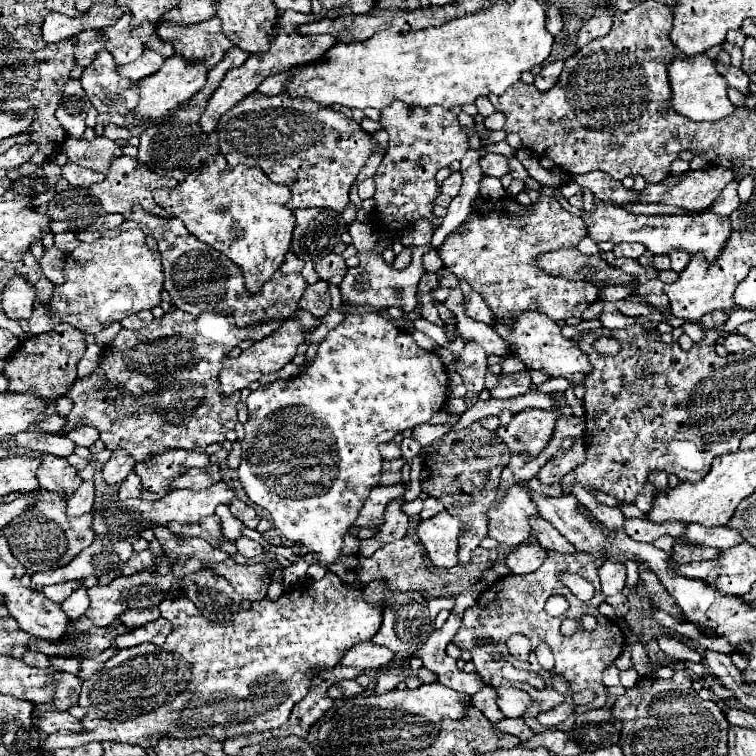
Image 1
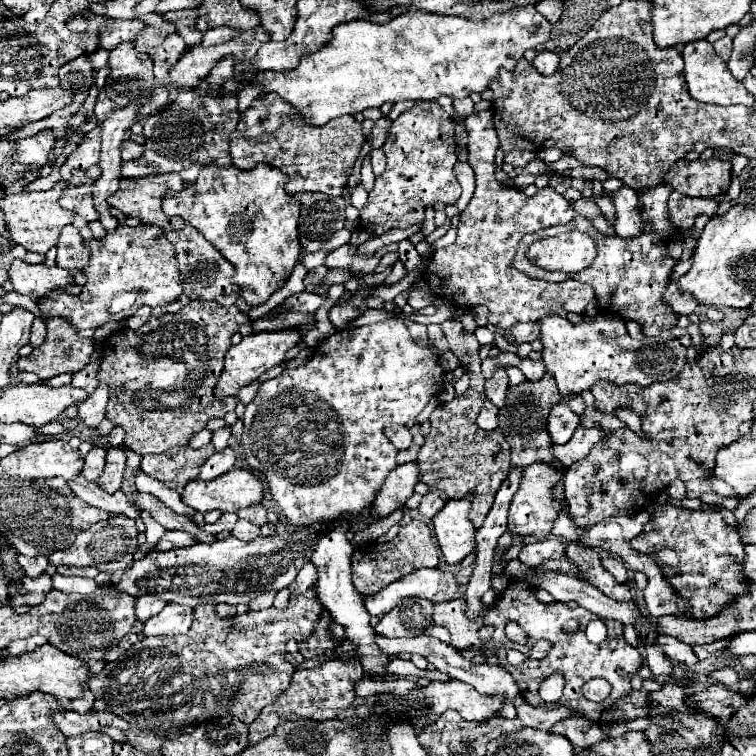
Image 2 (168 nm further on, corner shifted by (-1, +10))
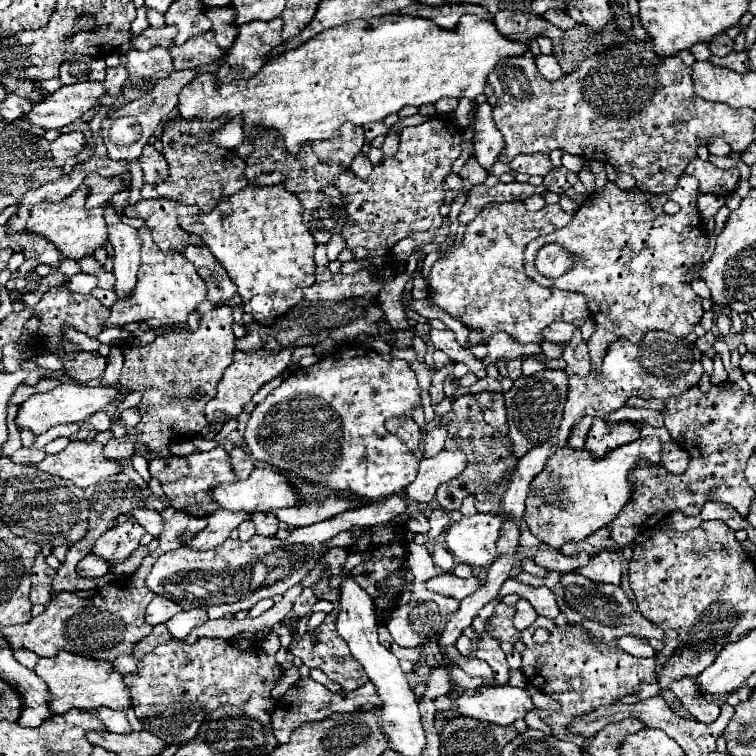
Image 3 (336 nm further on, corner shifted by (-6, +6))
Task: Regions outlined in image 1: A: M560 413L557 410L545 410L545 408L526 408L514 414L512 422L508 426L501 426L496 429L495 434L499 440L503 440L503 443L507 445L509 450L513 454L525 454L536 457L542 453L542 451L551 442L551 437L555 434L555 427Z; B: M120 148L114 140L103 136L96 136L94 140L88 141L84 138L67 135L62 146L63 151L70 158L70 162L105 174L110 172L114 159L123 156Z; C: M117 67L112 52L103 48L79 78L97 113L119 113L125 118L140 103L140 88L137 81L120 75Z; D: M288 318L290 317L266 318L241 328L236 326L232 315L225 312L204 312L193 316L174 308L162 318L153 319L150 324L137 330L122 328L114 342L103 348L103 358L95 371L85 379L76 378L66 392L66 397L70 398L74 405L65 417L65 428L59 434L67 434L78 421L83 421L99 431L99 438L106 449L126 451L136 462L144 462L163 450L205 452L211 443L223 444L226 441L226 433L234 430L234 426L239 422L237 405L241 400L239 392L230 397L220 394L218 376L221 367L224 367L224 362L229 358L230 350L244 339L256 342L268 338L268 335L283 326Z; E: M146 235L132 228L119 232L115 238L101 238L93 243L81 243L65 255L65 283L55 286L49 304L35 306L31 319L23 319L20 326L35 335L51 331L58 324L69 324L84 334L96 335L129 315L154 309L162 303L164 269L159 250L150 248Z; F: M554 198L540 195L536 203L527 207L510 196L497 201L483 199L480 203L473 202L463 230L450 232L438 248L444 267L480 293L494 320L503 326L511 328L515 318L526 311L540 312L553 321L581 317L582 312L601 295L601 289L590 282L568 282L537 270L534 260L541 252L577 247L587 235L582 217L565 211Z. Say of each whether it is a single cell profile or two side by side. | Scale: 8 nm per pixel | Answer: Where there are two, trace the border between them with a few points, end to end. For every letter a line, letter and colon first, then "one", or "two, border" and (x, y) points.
A: one
B: one
C: one
D: one
E: one
F: one

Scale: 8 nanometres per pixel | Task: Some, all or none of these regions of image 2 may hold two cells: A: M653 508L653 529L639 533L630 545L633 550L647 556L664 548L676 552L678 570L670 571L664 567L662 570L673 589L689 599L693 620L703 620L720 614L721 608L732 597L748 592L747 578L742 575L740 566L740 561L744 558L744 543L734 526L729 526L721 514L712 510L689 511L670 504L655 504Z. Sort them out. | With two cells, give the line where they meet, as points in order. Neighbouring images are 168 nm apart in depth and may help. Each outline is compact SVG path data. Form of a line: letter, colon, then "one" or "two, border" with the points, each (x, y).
A: one

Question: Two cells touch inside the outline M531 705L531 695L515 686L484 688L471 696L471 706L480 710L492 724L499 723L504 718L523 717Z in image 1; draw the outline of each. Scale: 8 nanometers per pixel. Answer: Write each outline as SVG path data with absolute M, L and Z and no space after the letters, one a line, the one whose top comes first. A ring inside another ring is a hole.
M485 685L484 688L471 696L471 706L480 710L486 719L490 720L492 724L499 723L505 718L504 713L500 711L496 703L496 693L494 688Z
M515 686L494 688L496 703L505 718L523 717L531 705L531 695Z

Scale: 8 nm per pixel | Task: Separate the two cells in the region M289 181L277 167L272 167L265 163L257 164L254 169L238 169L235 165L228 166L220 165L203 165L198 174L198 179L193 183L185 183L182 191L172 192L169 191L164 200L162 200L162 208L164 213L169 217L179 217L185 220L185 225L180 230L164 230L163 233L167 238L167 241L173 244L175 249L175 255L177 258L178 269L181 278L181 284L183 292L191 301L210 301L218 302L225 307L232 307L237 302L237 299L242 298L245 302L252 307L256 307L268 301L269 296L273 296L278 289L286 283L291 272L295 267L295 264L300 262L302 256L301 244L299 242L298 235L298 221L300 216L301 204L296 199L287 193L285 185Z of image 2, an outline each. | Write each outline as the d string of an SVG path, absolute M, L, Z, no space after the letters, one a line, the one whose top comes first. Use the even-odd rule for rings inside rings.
M265 163L248 170L238 169L233 164L209 164L201 167L198 179L193 183L185 183L182 191L169 191L162 200L164 213L169 217L182 218L200 231L225 256L226 261L233 264L235 274L232 281L240 288L242 300L252 307L268 301L269 296L273 296L286 283L302 256L298 235L301 204L285 190L288 181L288 177L277 167Z
M185 222L180 230L164 230L167 241L173 244L177 258L178 269L181 278L183 292L191 301L218 302L225 307L232 307L241 298L241 290L233 280L235 268L232 263L226 261L225 256L215 249L209 240L201 235L189 223Z

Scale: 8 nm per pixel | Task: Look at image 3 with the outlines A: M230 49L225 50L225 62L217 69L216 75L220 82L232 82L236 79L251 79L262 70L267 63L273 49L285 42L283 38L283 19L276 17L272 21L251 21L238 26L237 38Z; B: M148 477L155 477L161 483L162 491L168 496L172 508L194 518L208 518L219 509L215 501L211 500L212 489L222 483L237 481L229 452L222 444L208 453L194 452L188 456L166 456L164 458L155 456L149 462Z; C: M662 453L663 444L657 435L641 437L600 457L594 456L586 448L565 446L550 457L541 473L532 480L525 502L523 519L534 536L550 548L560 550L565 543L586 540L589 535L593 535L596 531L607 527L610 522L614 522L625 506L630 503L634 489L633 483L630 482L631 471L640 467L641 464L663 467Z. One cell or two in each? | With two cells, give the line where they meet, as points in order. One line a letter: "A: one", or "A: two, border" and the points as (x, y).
A: one
B: one
C: one

